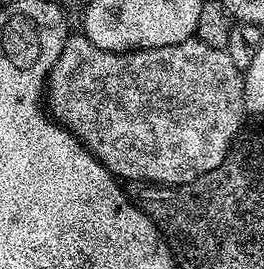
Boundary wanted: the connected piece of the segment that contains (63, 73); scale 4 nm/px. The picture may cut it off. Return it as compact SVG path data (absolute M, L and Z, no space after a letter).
M70 35L67 36L64 51L48 78L48 113L58 124L66 126L109 173L113 173L115 177L123 182L138 181L134 183L181 187L190 184L205 173L210 173L216 167L220 167L224 163L227 153L230 152L231 145L243 132L242 120L248 116L246 100L242 94L243 84L243 70L235 65L225 49L213 49L197 39L176 43L172 47L135 49L133 53L113 53L96 47L84 35L78 35L78 37Z

